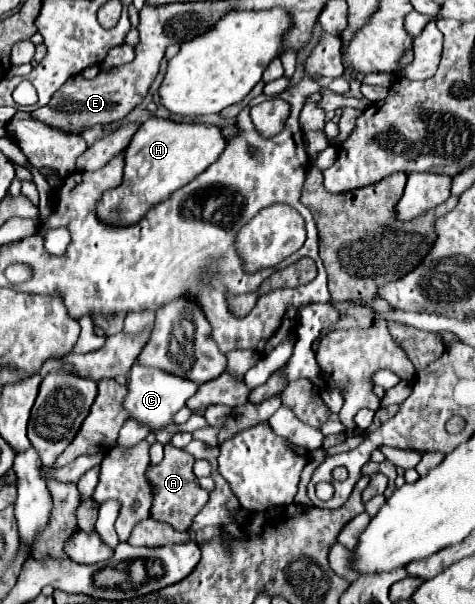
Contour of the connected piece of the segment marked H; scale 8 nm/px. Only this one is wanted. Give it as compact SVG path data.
M152 116L140 126L126 148L126 168L122 186L108 190L98 202L98 218L112 226L132 226L144 218L146 210L170 198L172 192L192 182L224 152L226 140L218 126L198 122L174 122Z

